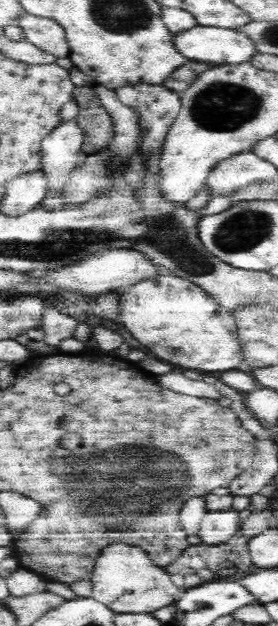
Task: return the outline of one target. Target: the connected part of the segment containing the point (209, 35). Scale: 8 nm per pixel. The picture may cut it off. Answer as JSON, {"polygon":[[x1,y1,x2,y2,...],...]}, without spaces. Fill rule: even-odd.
{"polygon":[[194,25,186,30,168,30,172,47,192,61,240,64,256,54,248,38,219,26]]}

